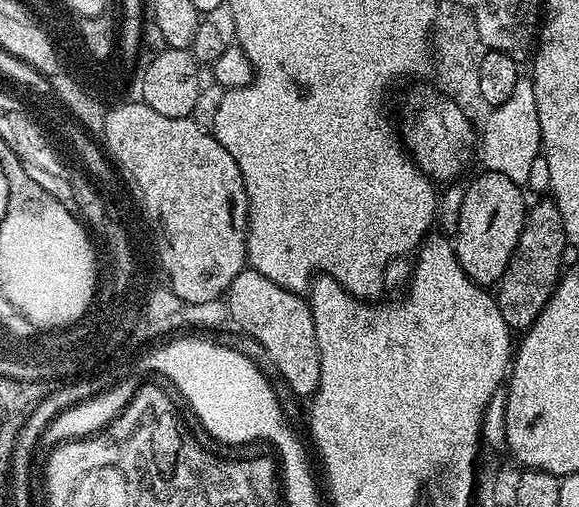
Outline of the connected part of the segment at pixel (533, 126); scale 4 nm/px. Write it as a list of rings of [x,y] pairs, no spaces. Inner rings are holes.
[[[521,76],[506,104],[495,107],[491,121],[482,129],[478,138],[478,146],[484,151],[480,158],[484,161],[485,171],[493,170],[510,180],[524,184],[532,174],[532,165],[541,157],[540,121],[538,120],[538,104],[536,93],[532,87],[532,79]]]

